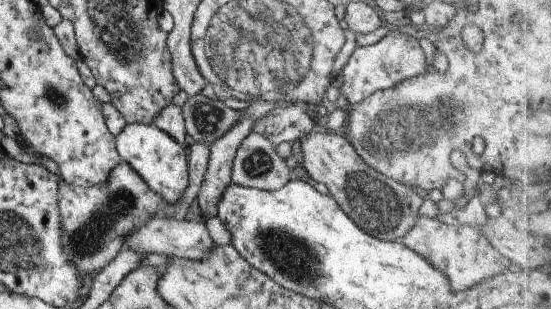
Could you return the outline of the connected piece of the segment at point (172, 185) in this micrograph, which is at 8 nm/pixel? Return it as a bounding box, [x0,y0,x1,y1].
[115,124,188,205]

